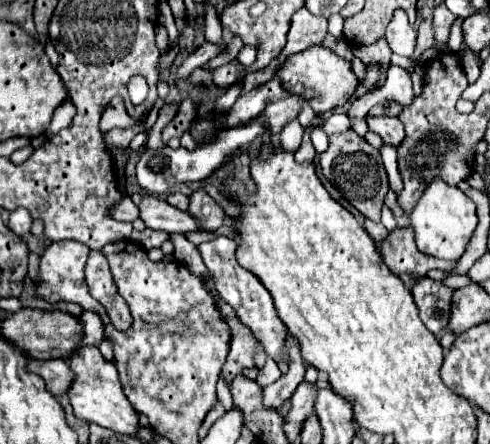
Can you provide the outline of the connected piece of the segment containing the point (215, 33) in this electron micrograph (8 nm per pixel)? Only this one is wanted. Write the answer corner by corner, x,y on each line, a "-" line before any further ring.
205,5
205,39
211,43
219,43
223,39
223,27
221,27
221,15
213,5

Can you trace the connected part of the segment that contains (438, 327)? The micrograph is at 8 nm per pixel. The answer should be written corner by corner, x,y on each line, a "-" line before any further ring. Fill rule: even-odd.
423,277
413,285
411,293
415,297
415,305
419,309
419,317
425,323
425,327
435,335
443,331
447,327
453,291
439,281

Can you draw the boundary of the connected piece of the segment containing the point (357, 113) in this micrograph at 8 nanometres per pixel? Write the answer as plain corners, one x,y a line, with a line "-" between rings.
389,67
387,71
387,81
381,89
375,89
359,99
355,99
351,103
351,109
349,109
349,117
355,117
355,119
363,119
367,115
367,111
375,105
385,105
385,103
399,103
403,107
411,105
413,103
413,87
411,87
411,77
405,69
401,67

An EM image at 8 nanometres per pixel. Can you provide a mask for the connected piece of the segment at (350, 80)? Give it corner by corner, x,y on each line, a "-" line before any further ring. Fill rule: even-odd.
323,45
311,47
311,51
303,51
299,55
291,55
287,63
277,71
277,75
281,77
281,83
289,93
305,95
317,115
343,107
359,87
359,79
351,71
351,63
341,59
337,53
325,49

